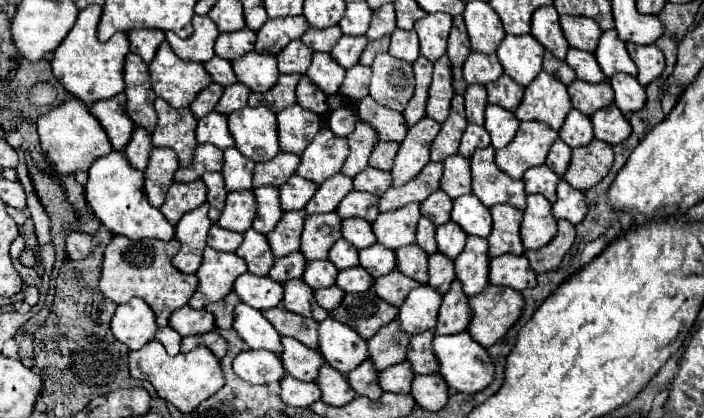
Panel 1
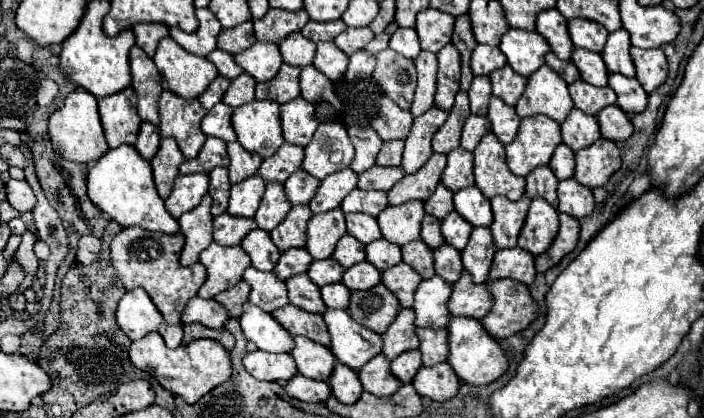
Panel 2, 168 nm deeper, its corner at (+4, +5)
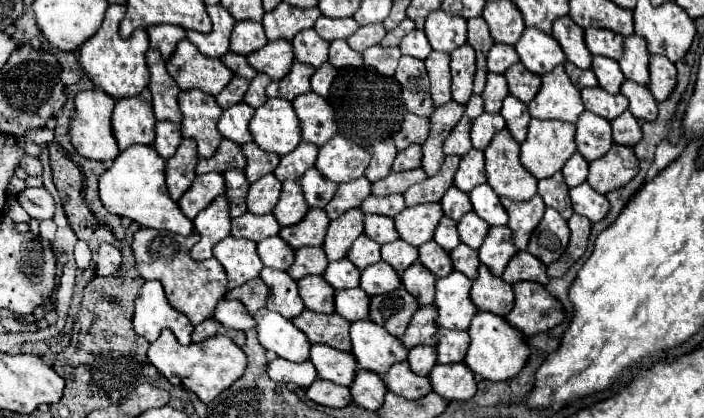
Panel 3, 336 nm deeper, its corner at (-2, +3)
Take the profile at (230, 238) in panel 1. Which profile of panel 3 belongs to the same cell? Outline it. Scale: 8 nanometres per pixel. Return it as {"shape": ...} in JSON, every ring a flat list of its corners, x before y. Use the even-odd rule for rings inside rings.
{"shape":[[245,213,237,219,231,221,231,237,237,239,251,239,251,241,261,241,265,237,273,237,279,233,279,223,273,219,273,215,253,215]]}

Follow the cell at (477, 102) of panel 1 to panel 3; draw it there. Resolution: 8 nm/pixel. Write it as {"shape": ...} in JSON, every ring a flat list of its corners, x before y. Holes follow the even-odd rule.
{"shape":[[489,73,487,75,487,85,483,91,483,101,485,101,485,111,487,113,499,113,501,111,501,103,503,99,509,95,507,91,507,81,503,75,497,73]]}

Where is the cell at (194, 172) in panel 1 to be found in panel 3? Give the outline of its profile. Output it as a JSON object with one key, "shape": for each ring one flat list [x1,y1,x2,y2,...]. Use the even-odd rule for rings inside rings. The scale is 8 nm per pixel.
{"shape":[[223,139,219,149,215,151,213,157,201,159,197,165,197,175,201,173,225,173,227,169,245,169,245,155,241,153,241,147,229,139]]}

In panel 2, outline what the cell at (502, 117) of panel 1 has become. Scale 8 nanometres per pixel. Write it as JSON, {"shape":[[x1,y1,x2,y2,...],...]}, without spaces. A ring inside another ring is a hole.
{"shape":[[491,97,487,117,491,119,491,123,493,123,493,133,499,137,501,143,507,145,507,143,511,143,511,141,515,139,521,117,515,113,513,107,509,107,507,103,503,103,503,101,497,99,497,97]]}

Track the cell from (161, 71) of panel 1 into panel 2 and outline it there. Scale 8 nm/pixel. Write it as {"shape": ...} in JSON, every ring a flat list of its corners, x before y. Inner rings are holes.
{"shape":[[171,37,159,43,153,61,163,77,163,87,185,99,199,97,219,75,211,61,187,53]]}

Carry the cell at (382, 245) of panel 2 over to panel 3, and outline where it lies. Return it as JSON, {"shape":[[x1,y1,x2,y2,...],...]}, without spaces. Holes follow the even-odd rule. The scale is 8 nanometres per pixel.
{"shape":[[401,239,385,243,381,247,381,259,389,263,397,273,403,273,407,267,411,267,417,261,417,257,419,257,417,249]]}

